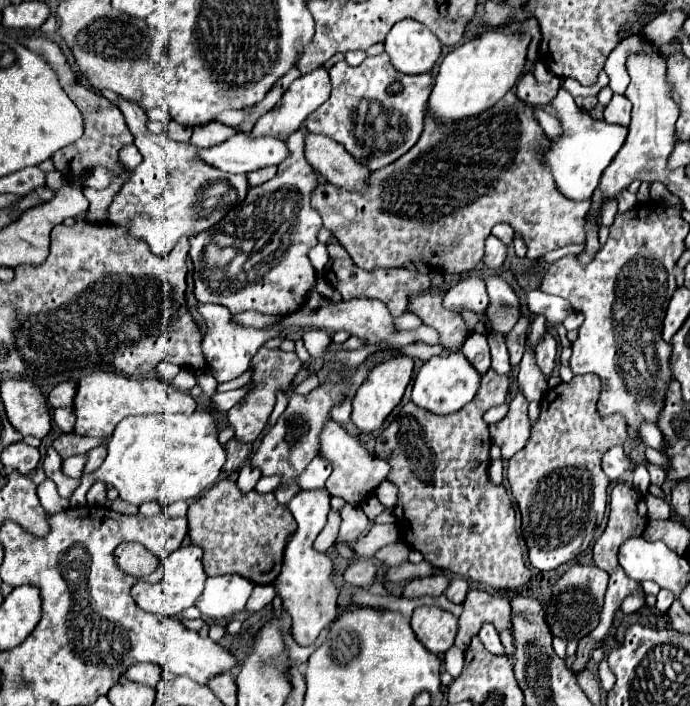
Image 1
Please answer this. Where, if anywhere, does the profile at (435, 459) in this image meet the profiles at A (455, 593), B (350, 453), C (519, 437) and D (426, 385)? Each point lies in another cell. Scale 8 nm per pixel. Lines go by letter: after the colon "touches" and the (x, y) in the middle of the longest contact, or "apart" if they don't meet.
A: touches (463, 577)
B: touches (385, 461)
C: touches (489, 434)
D: touches (450, 413)

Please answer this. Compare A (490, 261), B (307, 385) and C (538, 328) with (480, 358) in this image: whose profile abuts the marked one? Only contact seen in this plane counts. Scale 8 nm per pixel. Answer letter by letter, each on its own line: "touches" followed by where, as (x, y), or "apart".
A: apart
B: apart
C: apart

